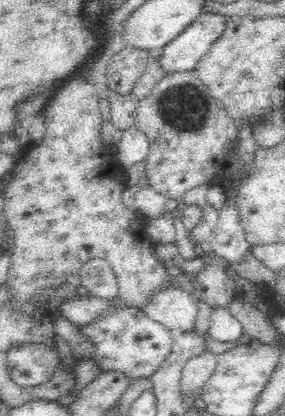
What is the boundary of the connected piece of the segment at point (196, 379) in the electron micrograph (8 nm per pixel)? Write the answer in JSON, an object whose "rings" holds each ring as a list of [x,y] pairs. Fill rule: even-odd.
{"rings":[[[207,349],[203,354],[197,354],[187,360],[182,370],[180,393],[190,396],[193,392],[201,391],[205,382],[215,372],[217,355]]]}

